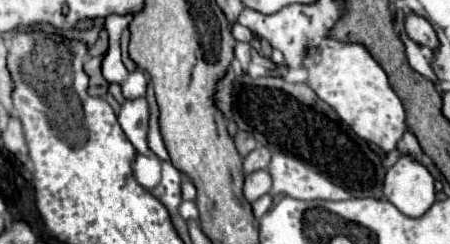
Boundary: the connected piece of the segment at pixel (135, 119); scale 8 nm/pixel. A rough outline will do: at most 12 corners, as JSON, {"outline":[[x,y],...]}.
{"outline":[[144,97],[124,101],[118,123],[138,153],[146,145],[148,103]]}

